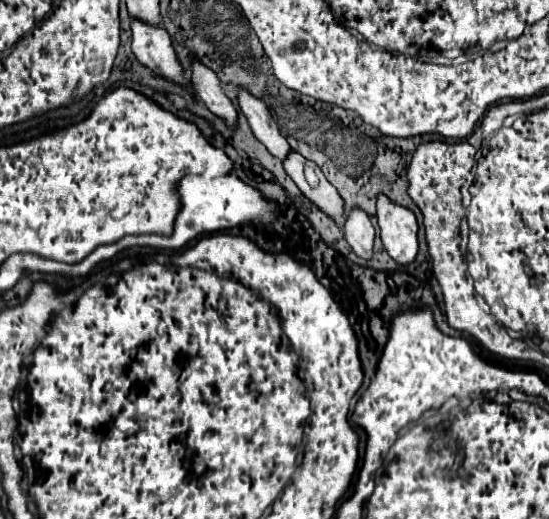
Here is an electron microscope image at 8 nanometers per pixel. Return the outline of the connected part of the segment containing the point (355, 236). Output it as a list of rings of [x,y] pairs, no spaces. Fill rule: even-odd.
[[[351,209],[347,223],[345,223],[345,239],[351,245],[353,253],[363,259],[373,257],[373,241],[375,241],[375,229],[369,221],[369,217],[361,209]]]

